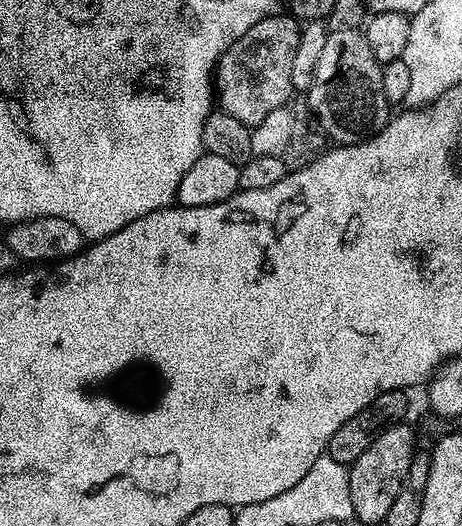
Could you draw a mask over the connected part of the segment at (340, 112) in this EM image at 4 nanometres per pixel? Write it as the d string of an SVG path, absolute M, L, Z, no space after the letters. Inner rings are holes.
M329 30L306 99L319 130L336 145L361 143L387 125L390 104L382 93L382 64L374 57L363 30Z

